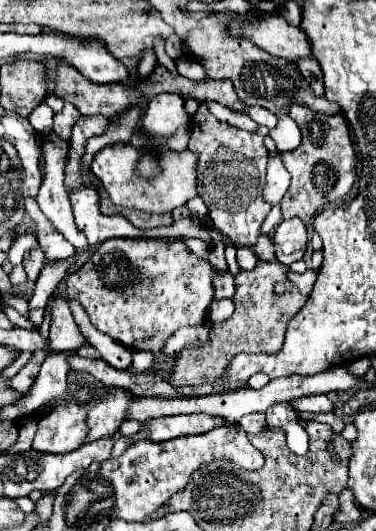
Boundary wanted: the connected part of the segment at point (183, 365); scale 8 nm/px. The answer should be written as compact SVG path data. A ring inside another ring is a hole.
M258 261L252 271L240 271L234 281L236 281L236 293L234 293L234 303L236 311L230 319L212 323L208 343L206 345L192 345L188 349L182 349L172 365L172 373L168 377L170 385L204 385L204 383L214 383L220 389L222 373L226 365L232 361L236 353L274 353L282 347L284 333L288 321L302 309L306 303L306 297L296 289L296 285L290 283L286 275L286 267L282 263L268 263L268 261ZM276 281L282 281L286 285L286 293L282 297L274 297L272 287Z

